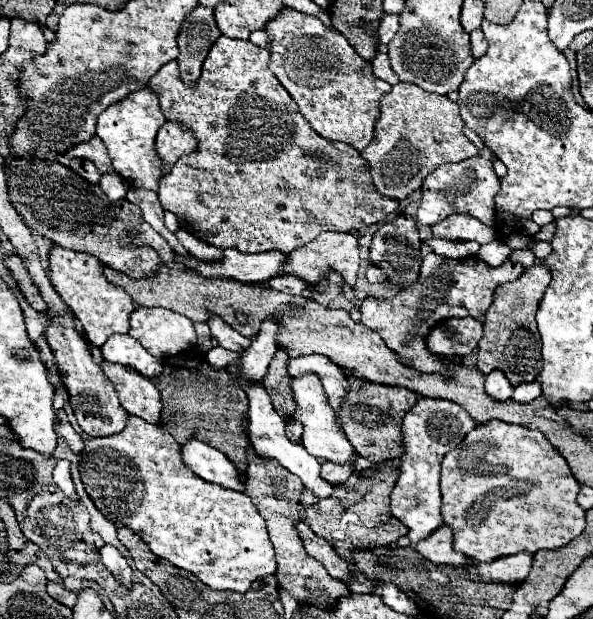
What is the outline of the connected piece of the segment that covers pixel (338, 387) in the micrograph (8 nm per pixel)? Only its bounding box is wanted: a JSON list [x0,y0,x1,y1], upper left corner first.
[288,356,348,418]

